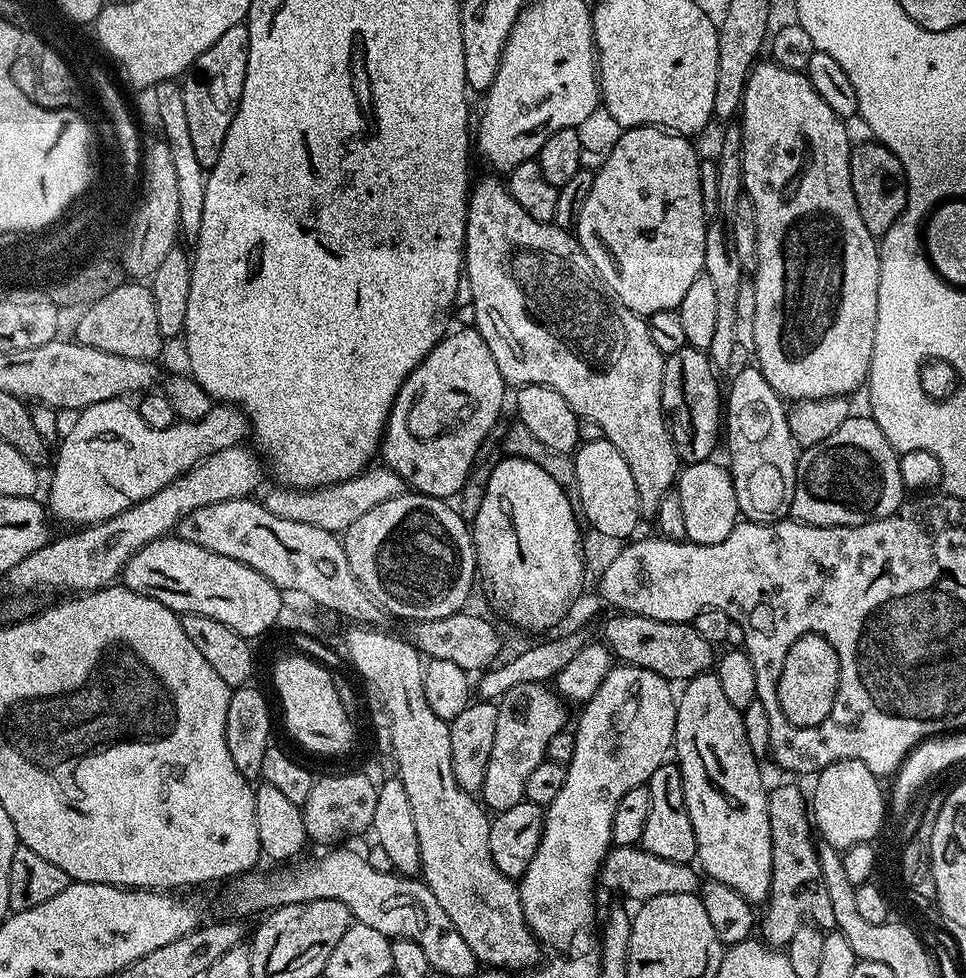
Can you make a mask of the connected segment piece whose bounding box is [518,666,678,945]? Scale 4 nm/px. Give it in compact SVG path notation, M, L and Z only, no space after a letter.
M616 666L610 674L606 674L606 678L602 682L602 686L598 686L598 694L594 694L594 698L590 698L588 703L583 705L580 721L574 725L576 733L576 741L574 742L574 758L566 765L565 781L562 782L561 790L558 796L546 807L544 814L544 829L542 830L542 838L538 842L538 850L534 854L534 858L530 862L530 866L526 866L523 876L518 881L520 889L520 902L524 917L528 923L528 927L532 930L532 935L537 941L548 944L568 944L588 923L592 920L592 915L596 912L596 888L598 889L598 877L603 866L604 858L610 848L613 847L612 827L614 826L615 811L618 808L619 800L628 791L634 787L642 787L647 785L648 779L654 774L654 770L658 770L658 766L662 766L669 759L670 753L674 748L676 739L676 701L677 693L672 692L673 685L666 678L662 678L658 674L654 674L645 668L634 668L631 666Z

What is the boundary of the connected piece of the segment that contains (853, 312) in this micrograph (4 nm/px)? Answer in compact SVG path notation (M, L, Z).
M757 63L745 84L743 104L738 113L738 127L744 147L744 191L754 202L758 222L758 266L754 273L756 289L754 309L754 353L755 363L774 390L783 398L798 400L825 400L831 396L847 397L868 378L868 367L874 350L874 330L878 318L878 278L880 277L880 250L877 237L866 230L862 214L858 214L858 202L850 182L850 143L845 121L818 98L818 90L804 72L784 69L773 63Z

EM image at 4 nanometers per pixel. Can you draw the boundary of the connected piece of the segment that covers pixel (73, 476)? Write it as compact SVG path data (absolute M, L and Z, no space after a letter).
M117 398L79 409L77 416L80 417L73 422L69 432L67 429L63 433L54 452L56 465L52 468L52 485L48 488L48 500L46 499L47 511L55 519L57 516L62 523L72 524L68 526L91 526L114 518L130 506L158 494L158 490L179 480L182 473L190 471L210 454L237 447L243 441L240 439L244 435L247 437L250 432L244 409L234 404L216 402L202 418L177 419L176 423L166 426L166 430L154 430L154 426L146 426L139 407L135 403L127 404L128 402L127 399Z

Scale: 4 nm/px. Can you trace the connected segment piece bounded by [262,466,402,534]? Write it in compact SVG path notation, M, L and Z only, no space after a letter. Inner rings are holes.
M369 467L341 484L327 484L325 488L301 490L275 486L262 496L262 503L270 514L278 514L278 518L290 518L290 522L306 522L310 526L318 526L318 530L343 534L350 525L358 522L358 518L362 518L362 514L366 514L366 510L374 510L374 506L382 506L382 502L390 502L390 498L401 495L400 475L390 467L376 467Z

